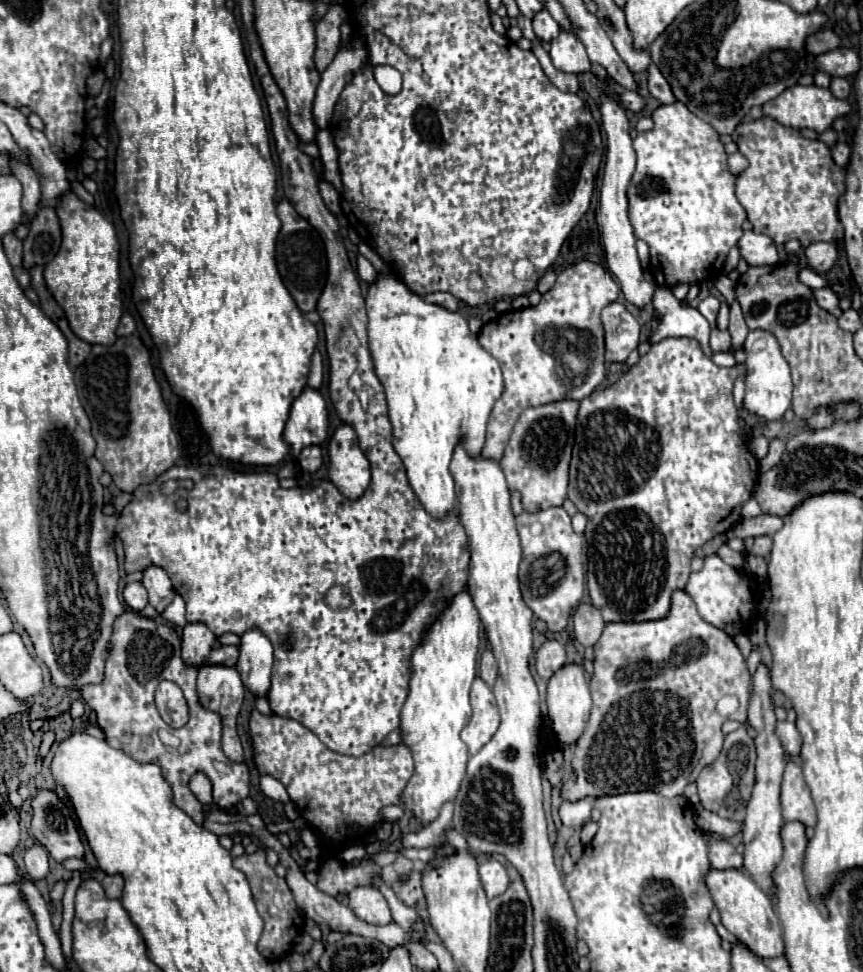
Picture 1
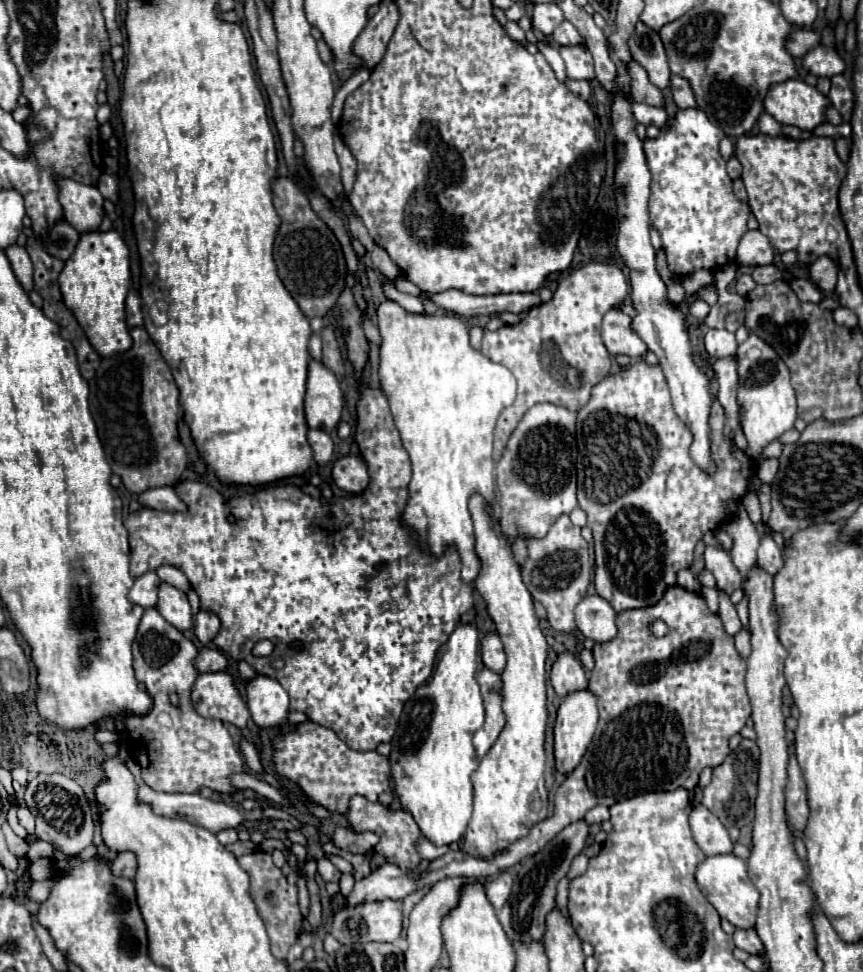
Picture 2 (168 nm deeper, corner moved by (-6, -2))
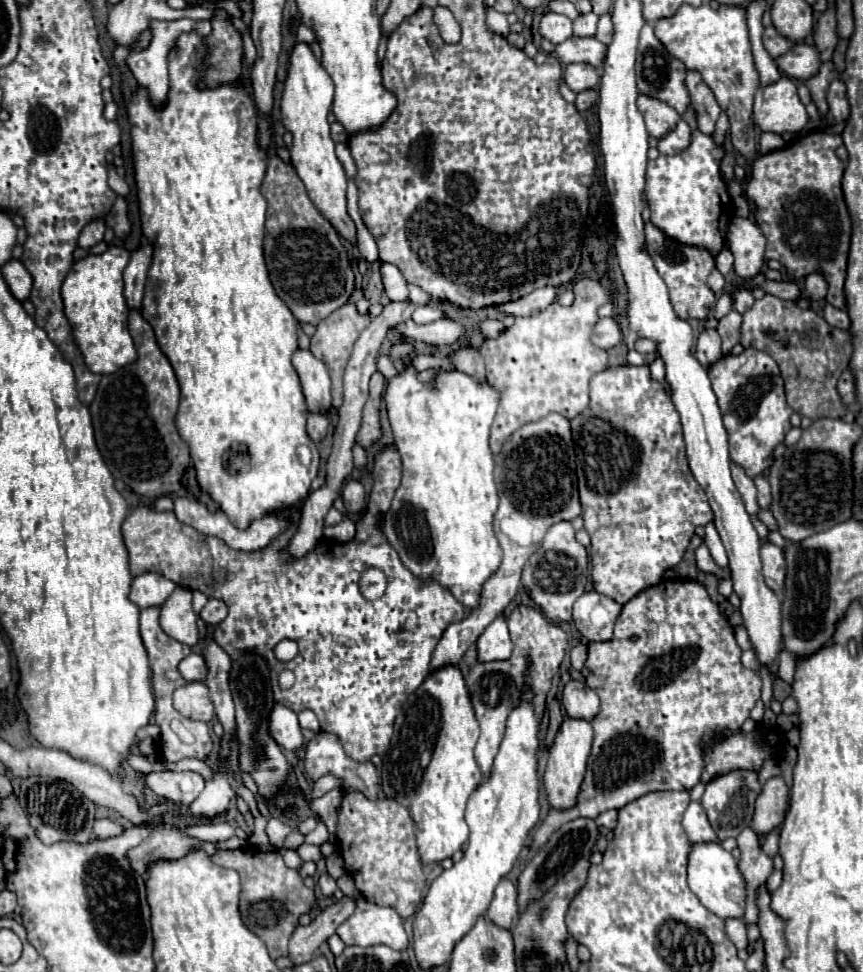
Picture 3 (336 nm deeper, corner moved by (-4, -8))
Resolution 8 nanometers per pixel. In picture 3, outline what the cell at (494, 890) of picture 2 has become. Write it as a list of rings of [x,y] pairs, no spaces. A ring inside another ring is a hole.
[[[501,879],[495,889],[493,901],[485,913],[495,925],[511,929],[519,917],[517,913],[517,887],[509,879]]]

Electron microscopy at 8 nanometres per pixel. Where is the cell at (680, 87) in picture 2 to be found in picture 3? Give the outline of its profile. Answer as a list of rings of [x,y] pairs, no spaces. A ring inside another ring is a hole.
[[[695,71],[687,73],[685,87],[687,87],[689,99],[691,99],[691,107],[695,111],[699,131],[711,135],[715,131],[715,123],[721,115],[721,109],[713,97],[713,93],[709,91],[709,87],[701,81],[699,73],[695,73]]]

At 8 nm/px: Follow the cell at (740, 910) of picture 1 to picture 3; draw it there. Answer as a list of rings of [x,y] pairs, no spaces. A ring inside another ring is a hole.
[[[719,843],[693,845],[689,853],[689,869],[687,869],[689,889],[699,897],[701,905],[713,911],[721,919],[741,919],[747,907],[747,883],[737,867],[737,861],[731,853],[727,853]]]

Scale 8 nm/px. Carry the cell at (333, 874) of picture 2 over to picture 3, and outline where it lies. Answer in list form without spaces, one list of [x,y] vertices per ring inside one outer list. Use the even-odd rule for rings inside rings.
[[[323,873],[323,875],[319,875],[319,889],[321,889],[323,895],[333,895],[333,891],[337,889],[337,883],[331,875]]]

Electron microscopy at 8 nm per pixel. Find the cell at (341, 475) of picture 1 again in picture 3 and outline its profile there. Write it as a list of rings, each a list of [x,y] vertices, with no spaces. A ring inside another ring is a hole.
[[[355,479],[345,481],[341,497],[343,497],[343,503],[345,503],[349,513],[361,513],[363,511],[363,507],[365,507],[365,489],[359,481],[355,481]]]

